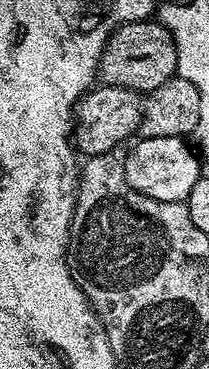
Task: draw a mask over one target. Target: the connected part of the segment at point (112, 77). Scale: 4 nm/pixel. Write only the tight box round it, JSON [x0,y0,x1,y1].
[99,20,177,92]

